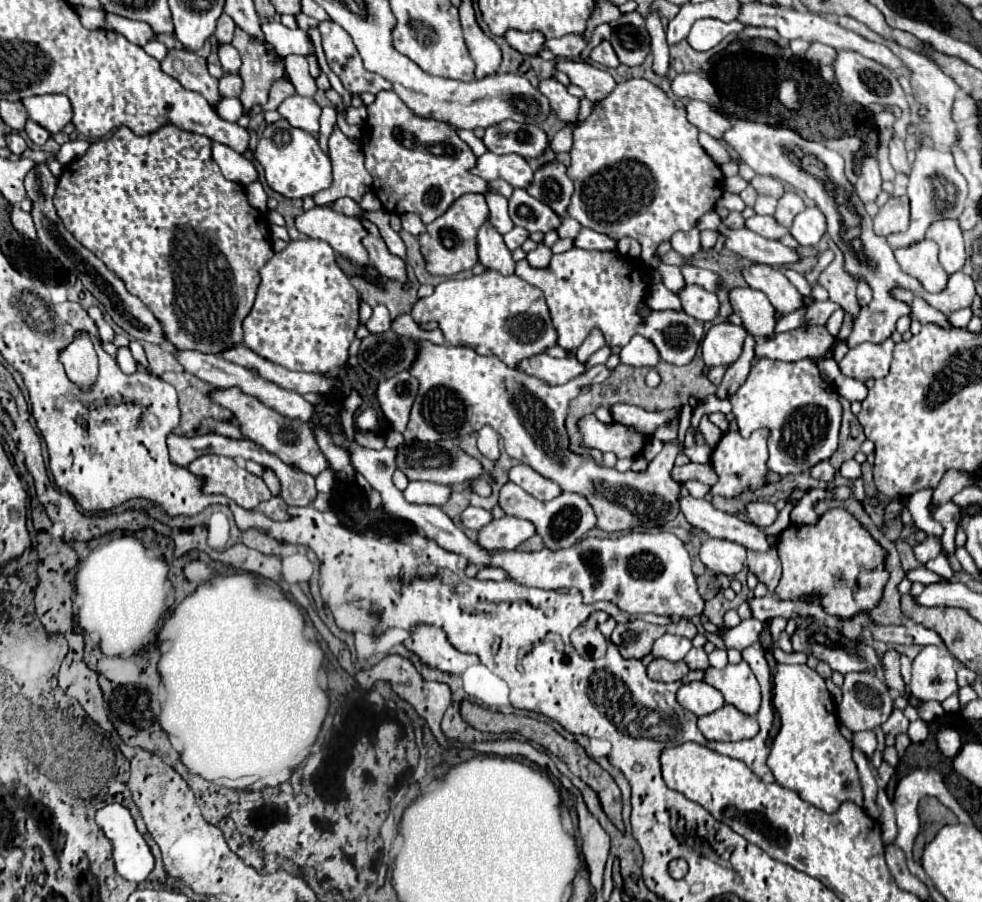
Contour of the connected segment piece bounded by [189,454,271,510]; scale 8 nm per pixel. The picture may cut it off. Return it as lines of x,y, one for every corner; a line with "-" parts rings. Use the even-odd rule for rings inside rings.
205,454
189,464
189,470
205,478
203,492
223,494
247,510
255,510
261,500
269,500
271,492
261,478
249,474
233,458

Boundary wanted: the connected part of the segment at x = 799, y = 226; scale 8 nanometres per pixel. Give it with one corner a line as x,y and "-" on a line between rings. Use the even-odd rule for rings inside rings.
807,208
799,216
795,216
791,236
801,246
815,246
823,234
825,234
825,216
823,212
819,212
819,208

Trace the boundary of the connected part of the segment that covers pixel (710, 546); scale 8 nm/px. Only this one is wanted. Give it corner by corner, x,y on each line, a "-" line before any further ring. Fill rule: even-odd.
707,538
701,546
701,562
715,574
725,574
733,578
745,566
747,550
741,544
731,544
729,540

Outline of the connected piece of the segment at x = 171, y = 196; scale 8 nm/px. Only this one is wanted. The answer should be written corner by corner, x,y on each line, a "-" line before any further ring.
167,124
149,136
137,136
127,126
121,126
119,130
115,130
115,134
109,140
93,142
83,158
79,158
63,168
63,174
59,176
57,192
53,198
57,216
63,220
65,228
85,248
89,248
97,258
101,258
105,262
105,266
111,268
111,272
115,272
115,276
119,276
119,280
123,280
129,294
137,296
153,312
153,316
159,320
159,324
163,324
163,332
167,332
167,342
173,348
197,350
203,354
219,354
219,352
225,352
227,348
235,348
235,344
243,344
241,324
253,308
255,292
261,282
259,270
263,268
265,262
269,262
273,258
267,218
247,202
247,196
245,196
241,184
227,180
219,172
219,166
215,164
215,160
211,156
211,144
213,144
211,138
179,130
173,124

